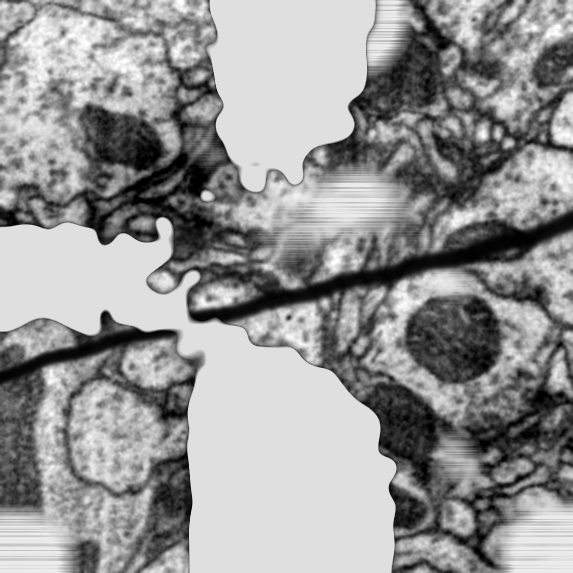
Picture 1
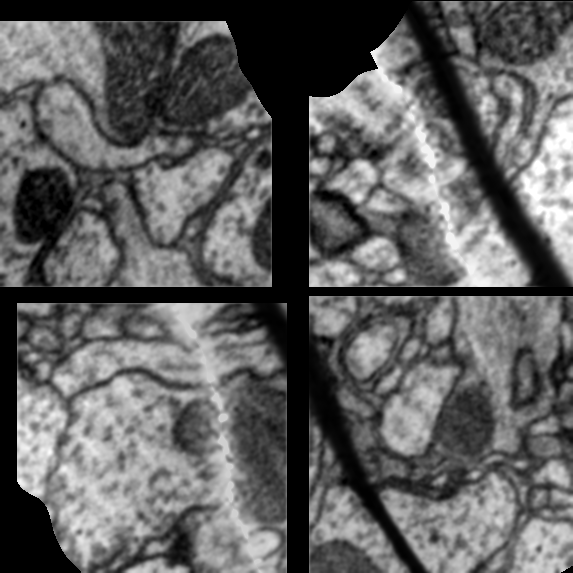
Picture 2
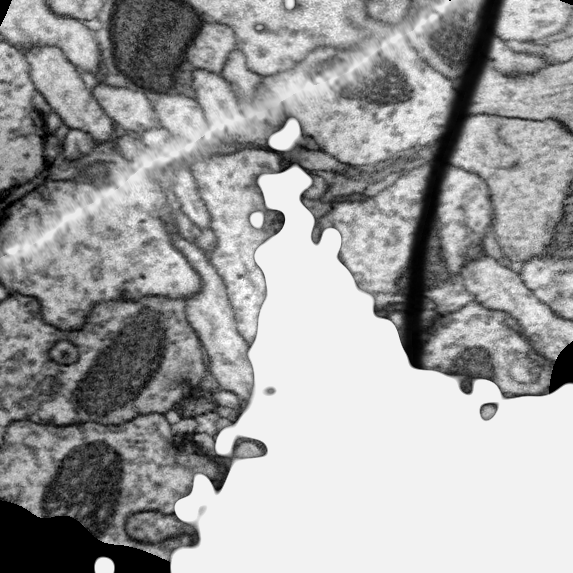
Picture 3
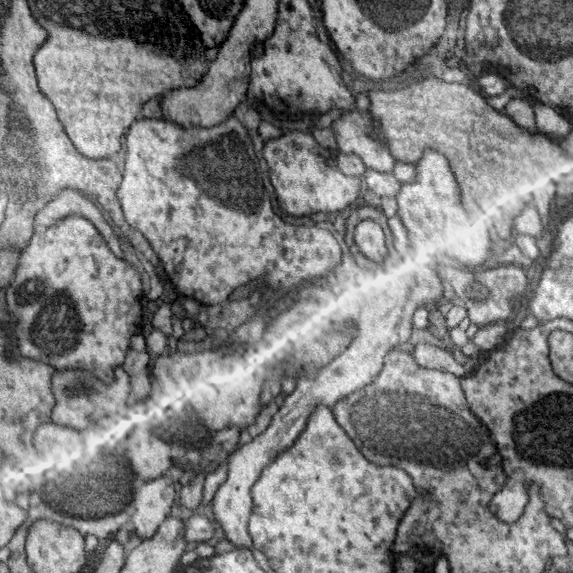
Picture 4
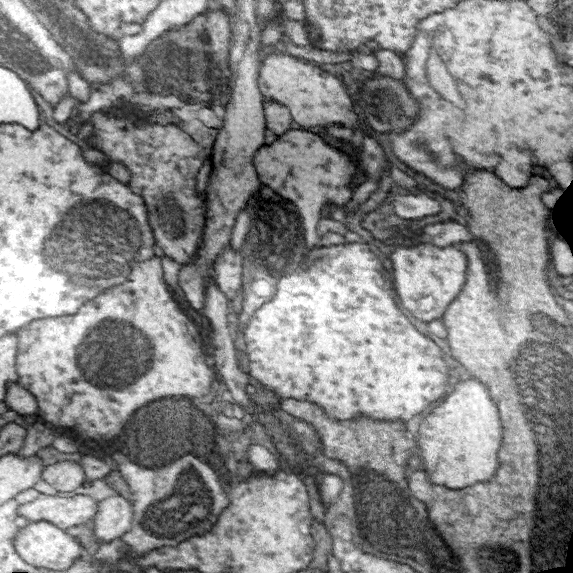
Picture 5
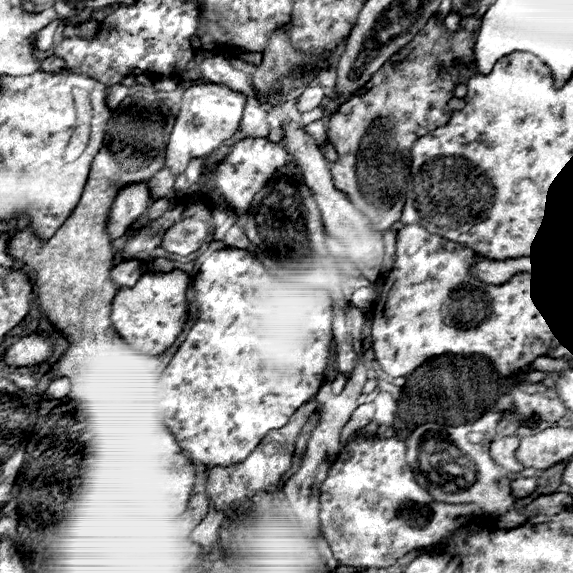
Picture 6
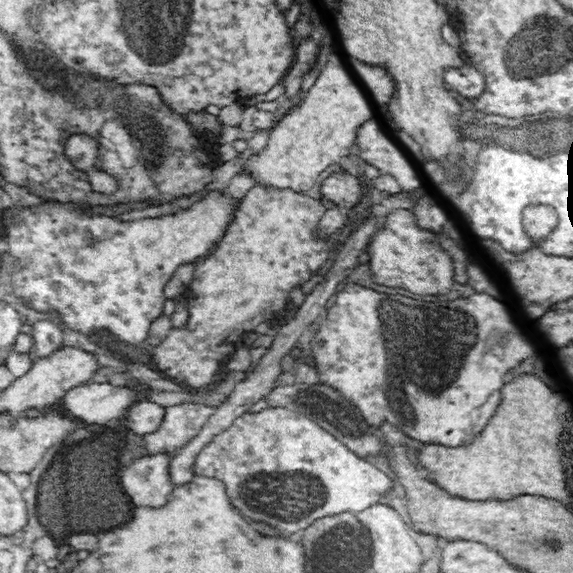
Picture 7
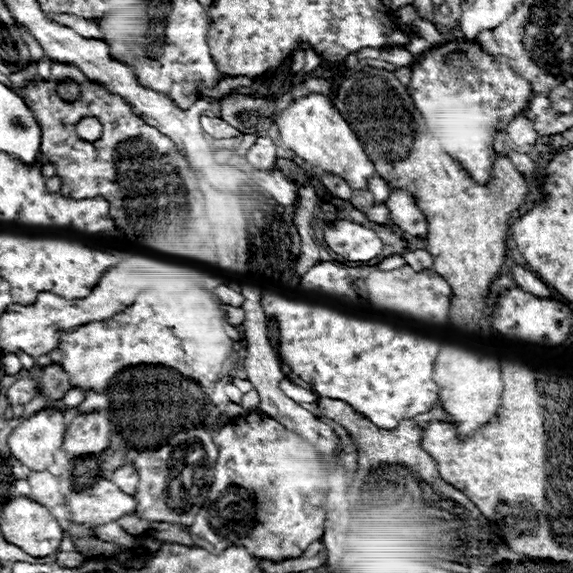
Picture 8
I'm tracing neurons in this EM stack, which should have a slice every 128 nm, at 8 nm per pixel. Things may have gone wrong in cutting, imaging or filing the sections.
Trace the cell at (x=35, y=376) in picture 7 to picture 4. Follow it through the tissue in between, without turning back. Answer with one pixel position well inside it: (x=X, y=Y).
(x=149, y=564)

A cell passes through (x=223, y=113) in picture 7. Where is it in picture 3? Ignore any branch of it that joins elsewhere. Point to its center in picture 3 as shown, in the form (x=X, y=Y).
(x=182, y=426)

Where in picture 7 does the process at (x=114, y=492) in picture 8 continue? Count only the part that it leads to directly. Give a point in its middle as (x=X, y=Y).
(x=146, y=479)

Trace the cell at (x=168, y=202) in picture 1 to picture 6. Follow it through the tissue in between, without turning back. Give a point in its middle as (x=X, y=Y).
(x=244, y=172)

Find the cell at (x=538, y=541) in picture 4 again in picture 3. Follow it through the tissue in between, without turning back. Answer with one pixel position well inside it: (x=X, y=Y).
(x=137, y=356)

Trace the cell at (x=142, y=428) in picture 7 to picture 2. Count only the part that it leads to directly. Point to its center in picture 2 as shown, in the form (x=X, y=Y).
(x=379, y=253)

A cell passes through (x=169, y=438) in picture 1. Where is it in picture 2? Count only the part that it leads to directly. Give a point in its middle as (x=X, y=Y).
(x=65, y=116)

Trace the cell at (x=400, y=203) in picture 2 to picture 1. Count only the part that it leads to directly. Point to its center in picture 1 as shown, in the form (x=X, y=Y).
(x=459, y=518)

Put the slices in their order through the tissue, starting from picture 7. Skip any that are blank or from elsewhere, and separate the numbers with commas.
7, 3, 4, 2, 8, 6, 5, 1

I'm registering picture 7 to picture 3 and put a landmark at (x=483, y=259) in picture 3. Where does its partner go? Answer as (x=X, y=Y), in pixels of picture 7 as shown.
(x=507, y=353)

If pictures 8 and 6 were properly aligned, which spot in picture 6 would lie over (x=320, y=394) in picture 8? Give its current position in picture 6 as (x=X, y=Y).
(x=292, y=418)

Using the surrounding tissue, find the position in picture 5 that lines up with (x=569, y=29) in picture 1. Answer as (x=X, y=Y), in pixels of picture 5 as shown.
(x=6, y=21)

